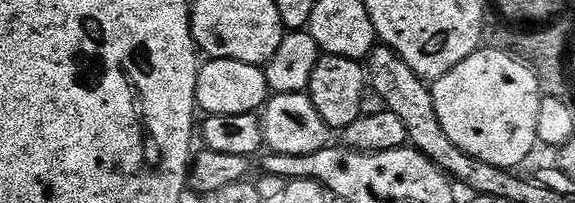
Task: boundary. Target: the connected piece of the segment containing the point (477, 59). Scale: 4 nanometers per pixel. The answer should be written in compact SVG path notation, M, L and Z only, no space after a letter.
M479 49L444 77L433 80L436 117L444 133L465 154L488 165L518 166L539 146L536 121L544 98L533 71L504 51Z

